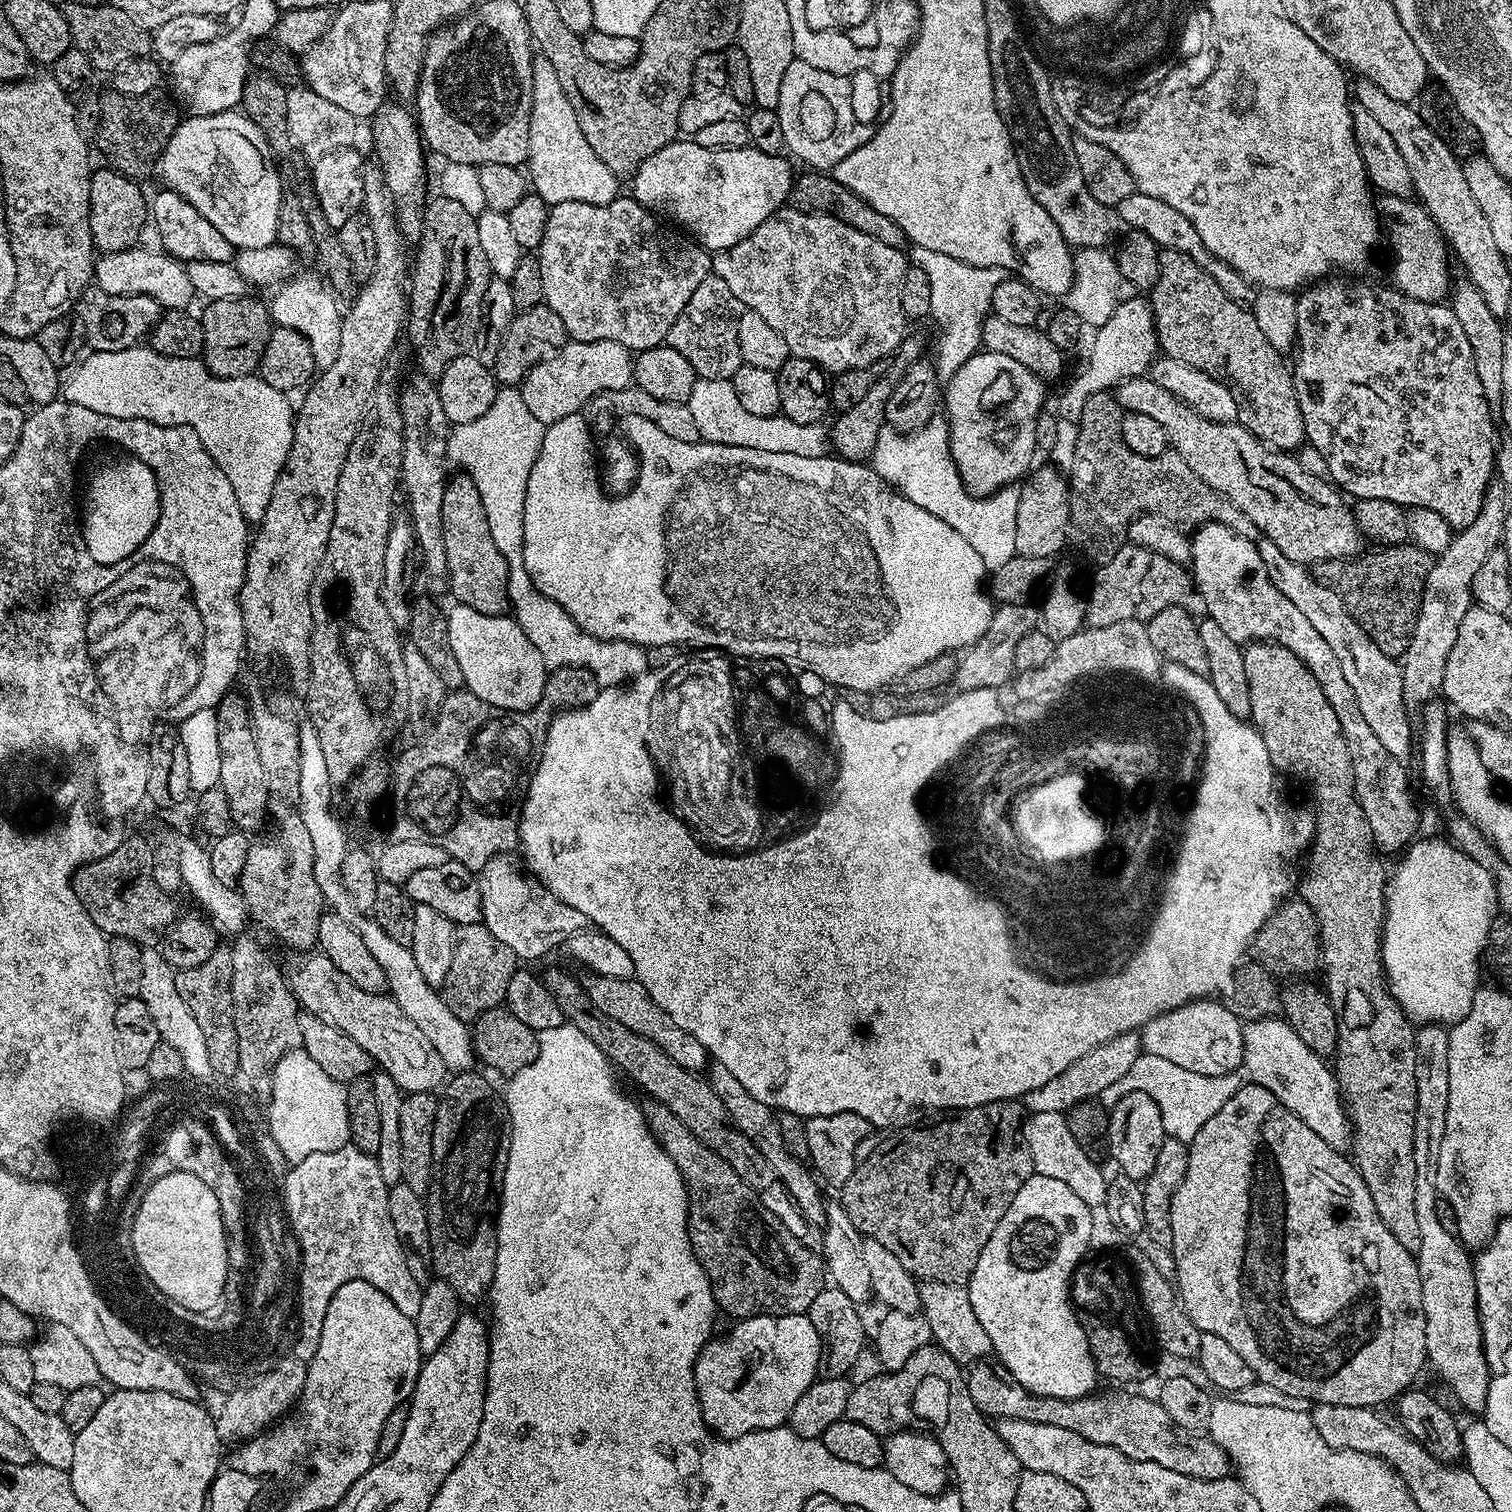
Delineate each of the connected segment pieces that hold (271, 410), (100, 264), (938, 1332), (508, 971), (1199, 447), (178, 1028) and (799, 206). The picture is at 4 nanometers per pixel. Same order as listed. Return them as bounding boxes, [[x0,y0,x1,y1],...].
[[62,346,294,522],[94,246,194,310],[920,1280,993,1366],[442,922,518,1022],[1114,374,1362,566],[139,951,213,1078],[787,170,906,249]]

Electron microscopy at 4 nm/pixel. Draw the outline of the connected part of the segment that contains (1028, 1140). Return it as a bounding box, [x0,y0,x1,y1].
[1022,1113,1109,1210]

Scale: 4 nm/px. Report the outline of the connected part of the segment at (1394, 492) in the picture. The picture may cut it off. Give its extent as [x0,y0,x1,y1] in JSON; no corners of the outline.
[1291,278,1498,530]

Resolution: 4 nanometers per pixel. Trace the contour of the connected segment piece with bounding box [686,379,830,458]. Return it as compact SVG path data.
M697 379L686 401L701 437L709 444L750 446L750 450L770 450L770 454L802 454L802 458L823 456L830 448L830 432L823 423L790 422L782 414L759 416L742 410L742 402L734 394L731 380Z

